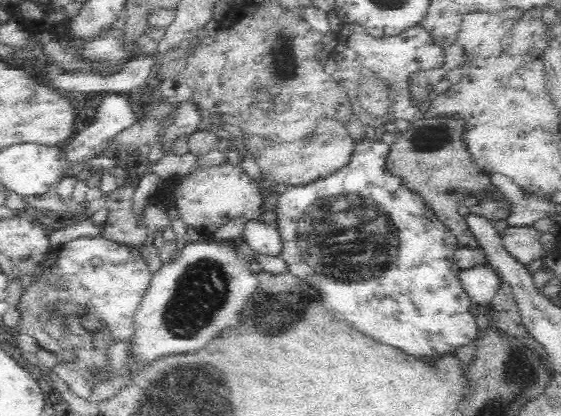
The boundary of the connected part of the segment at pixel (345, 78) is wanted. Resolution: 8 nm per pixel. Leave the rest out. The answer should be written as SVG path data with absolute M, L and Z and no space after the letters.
M344 23L342 29L337 33L337 44L329 52L329 56L334 58L336 69L331 77L338 83L350 98L358 92L357 78L358 70L362 67L370 68L378 73L380 77L388 79L391 86L399 92L395 97L394 113L384 118L384 122L394 123L397 120L409 121L409 123L422 119L431 106L431 97L426 100L415 102L413 92L410 91L410 76L432 70L432 68L442 68L444 64L444 49L434 42L434 37L422 26L414 26L398 36L384 36L384 38L372 38L359 24Z

